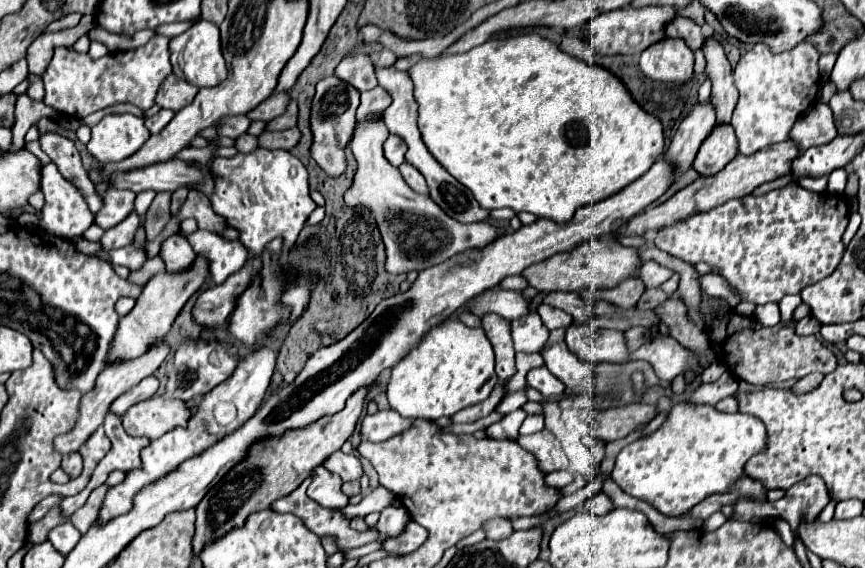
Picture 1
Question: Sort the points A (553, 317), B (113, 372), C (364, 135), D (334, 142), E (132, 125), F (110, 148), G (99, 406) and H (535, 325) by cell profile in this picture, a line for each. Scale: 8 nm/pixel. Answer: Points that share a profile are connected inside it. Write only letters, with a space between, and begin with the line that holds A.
A
B G
C
D
E F
H

